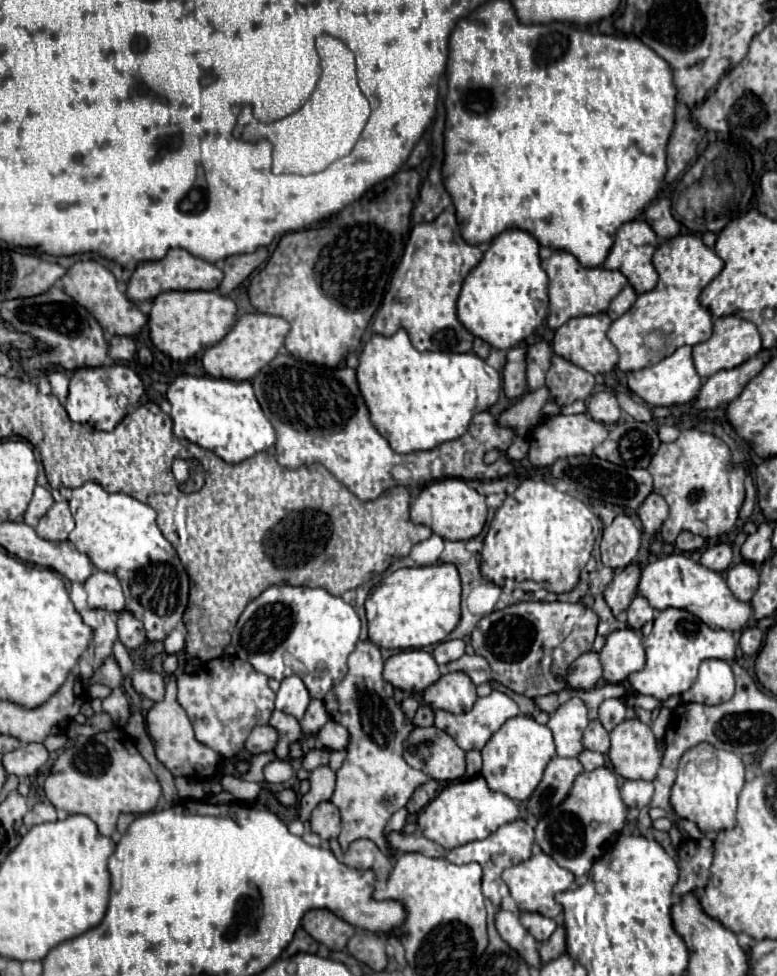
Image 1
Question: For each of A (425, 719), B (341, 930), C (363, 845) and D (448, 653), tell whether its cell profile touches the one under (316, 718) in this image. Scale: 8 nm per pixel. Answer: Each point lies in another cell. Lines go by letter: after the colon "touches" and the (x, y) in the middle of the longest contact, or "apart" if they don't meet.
A: apart
B: apart
C: apart
D: apart

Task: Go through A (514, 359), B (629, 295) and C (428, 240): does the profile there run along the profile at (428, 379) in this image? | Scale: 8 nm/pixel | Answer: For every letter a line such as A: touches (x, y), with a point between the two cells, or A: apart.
A: touches (501, 381)
B: apart
C: touches (414, 346)

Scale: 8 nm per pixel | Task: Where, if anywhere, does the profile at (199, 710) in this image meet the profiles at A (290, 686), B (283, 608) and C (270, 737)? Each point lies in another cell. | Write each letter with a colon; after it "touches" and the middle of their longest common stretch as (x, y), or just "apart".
A: touches (274, 701)
B: touches (252, 666)
C: touches (250, 733)

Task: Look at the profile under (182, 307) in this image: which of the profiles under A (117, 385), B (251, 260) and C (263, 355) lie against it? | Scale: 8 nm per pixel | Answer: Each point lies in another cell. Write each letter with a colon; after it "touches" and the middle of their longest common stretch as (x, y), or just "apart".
A: apart
B: touches (222, 294)
C: touches (221, 340)

